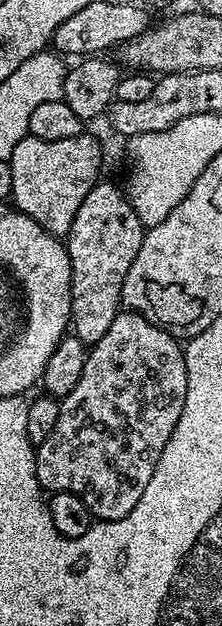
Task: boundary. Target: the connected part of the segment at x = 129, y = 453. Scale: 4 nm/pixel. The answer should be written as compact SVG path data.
M128 309L118 311L115 321L111 321L111 329L107 329L107 334L88 348L83 373L79 376L75 389L71 389L71 393L67 393L67 397L60 400L59 421L55 424L55 429L51 429L51 437L47 437L47 441L43 441L36 448L39 485L49 493L54 491L75 493L75 497L79 497L83 505L87 505L94 520L108 521L127 517L127 513L131 513L131 509L139 505L139 497L143 497L143 489L147 489L147 481L151 481L151 473L155 473L155 465L179 421L179 413L183 413L183 401L187 401L187 365L182 344L154 320L146 319L136 311Z

